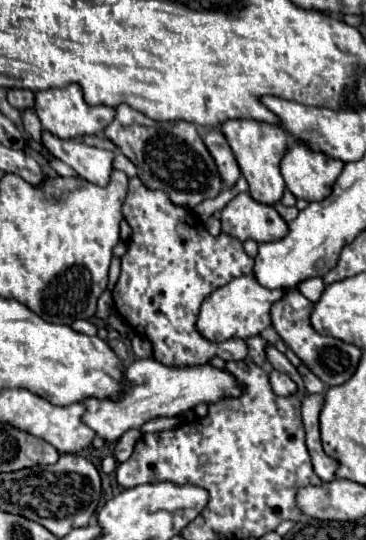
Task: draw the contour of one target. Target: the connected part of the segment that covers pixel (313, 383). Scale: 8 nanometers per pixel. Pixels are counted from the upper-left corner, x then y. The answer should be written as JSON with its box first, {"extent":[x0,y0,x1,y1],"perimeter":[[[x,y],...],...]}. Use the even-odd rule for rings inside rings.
{"extent":[298,364,324,394],"perimeter":[[[300,364],[298,366],[298,372],[302,374],[302,380],[304,380],[304,388],[310,392],[310,394],[314,394],[314,392],[324,392],[324,384],[322,384],[322,380],[320,378],[316,378],[304,364]]]}

